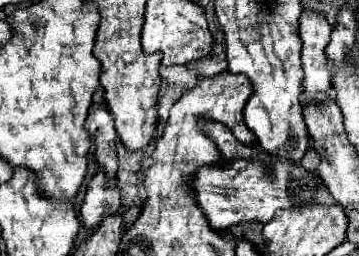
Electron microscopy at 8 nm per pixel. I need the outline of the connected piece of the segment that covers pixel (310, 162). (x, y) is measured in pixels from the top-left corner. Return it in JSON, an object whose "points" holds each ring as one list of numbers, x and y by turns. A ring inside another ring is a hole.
{"points":[[309,149,307,151,307,155,297,163,299,167,303,167,305,171,311,171,311,173,315,173,315,169,317,169,317,163,319,163,319,159,317,159,317,153,313,151,313,149]]}

